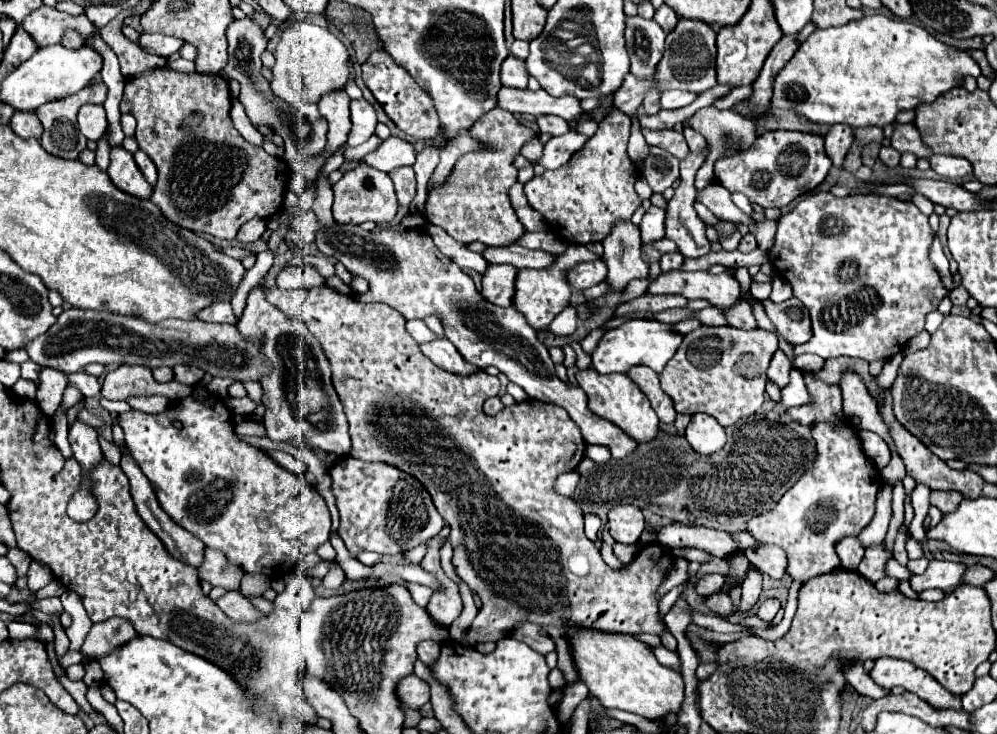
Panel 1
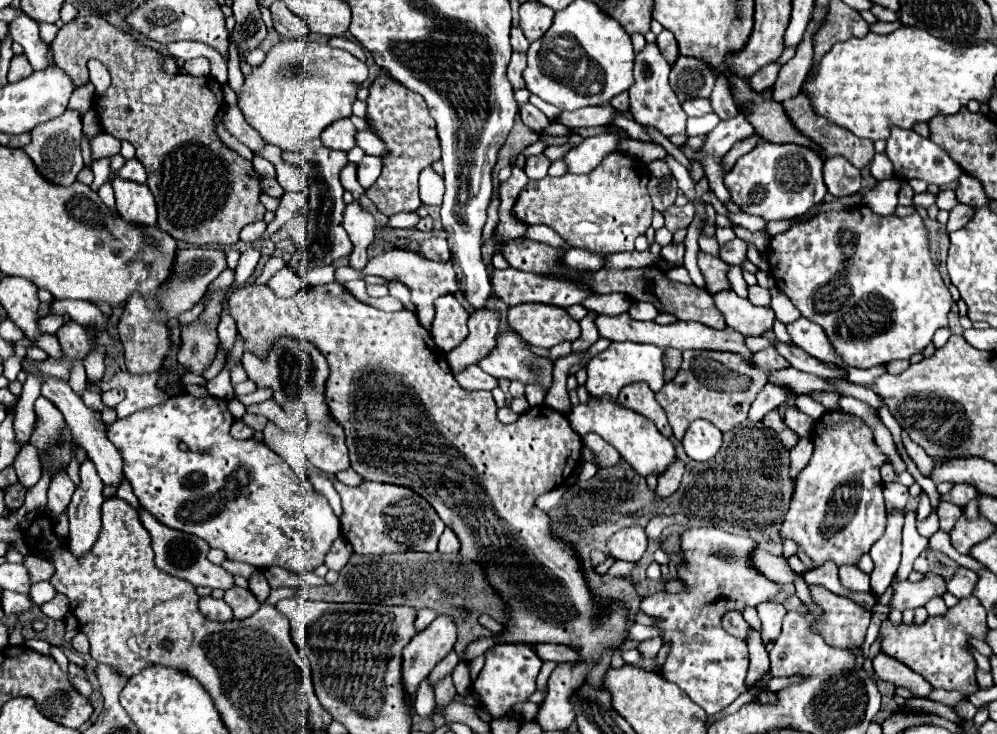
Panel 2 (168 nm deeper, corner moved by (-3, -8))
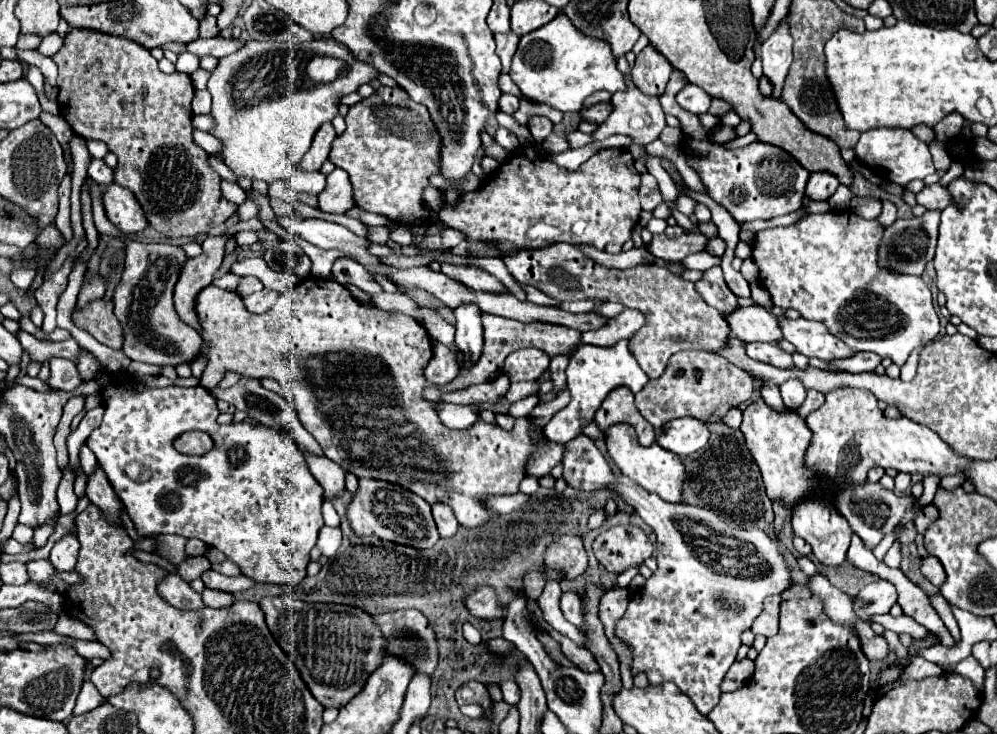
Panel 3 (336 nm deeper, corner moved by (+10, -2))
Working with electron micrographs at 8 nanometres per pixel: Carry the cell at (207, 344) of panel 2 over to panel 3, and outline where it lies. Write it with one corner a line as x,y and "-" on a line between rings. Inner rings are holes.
207,236
207,240
201,244
203,252
195,258
187,258
187,262
183,262
183,272
179,272
179,284
175,284
173,302
181,320
193,328
199,328
195,296
213,282
213,274
223,260
225,242
227,236

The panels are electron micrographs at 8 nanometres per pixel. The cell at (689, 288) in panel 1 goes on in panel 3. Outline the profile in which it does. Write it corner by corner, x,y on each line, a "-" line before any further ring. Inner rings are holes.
763,306
739,308
733,314
725,316
731,328
731,334
741,342
771,342
777,344
783,340
779,332
779,322

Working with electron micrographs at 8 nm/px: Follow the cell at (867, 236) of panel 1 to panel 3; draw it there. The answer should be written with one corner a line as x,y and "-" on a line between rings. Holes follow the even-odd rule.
851,210
809,214
807,218
783,226
757,232
753,244
753,260
759,266
759,282
771,294
771,302
781,308
795,308
807,320
823,322
831,334
847,346
861,352
875,352
903,366
917,346
933,342
939,334
939,318
931,302
931,292
919,276
887,272
877,266
877,248
883,236
883,226
877,220
865,220

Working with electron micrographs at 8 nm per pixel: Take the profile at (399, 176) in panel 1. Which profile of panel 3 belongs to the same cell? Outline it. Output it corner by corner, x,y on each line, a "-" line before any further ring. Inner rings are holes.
381,86
377,94
351,106
349,114
345,116
345,122
347,128
341,136
335,138
329,160
337,168
349,174
357,206
375,214
383,214
397,224
403,224
405,220
413,220
413,224
417,226
425,224
429,220
429,210
423,204
421,194
429,186
429,176
439,174
439,132
435,132
435,124
427,108
423,108
423,104
411,108
409,96
403,88

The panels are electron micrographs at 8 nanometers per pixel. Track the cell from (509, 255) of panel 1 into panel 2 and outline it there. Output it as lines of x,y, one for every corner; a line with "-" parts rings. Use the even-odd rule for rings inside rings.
570,248
564,254
564,262
572,266
572,270
600,270
604,266
604,256
602,254
592,254
584,248

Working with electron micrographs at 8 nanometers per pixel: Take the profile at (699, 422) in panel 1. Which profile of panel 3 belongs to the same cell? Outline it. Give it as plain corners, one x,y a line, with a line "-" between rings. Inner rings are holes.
697,418
671,420
661,428
661,436
657,438
661,448
677,456
689,456
701,450
707,444
707,440
709,440
709,430

